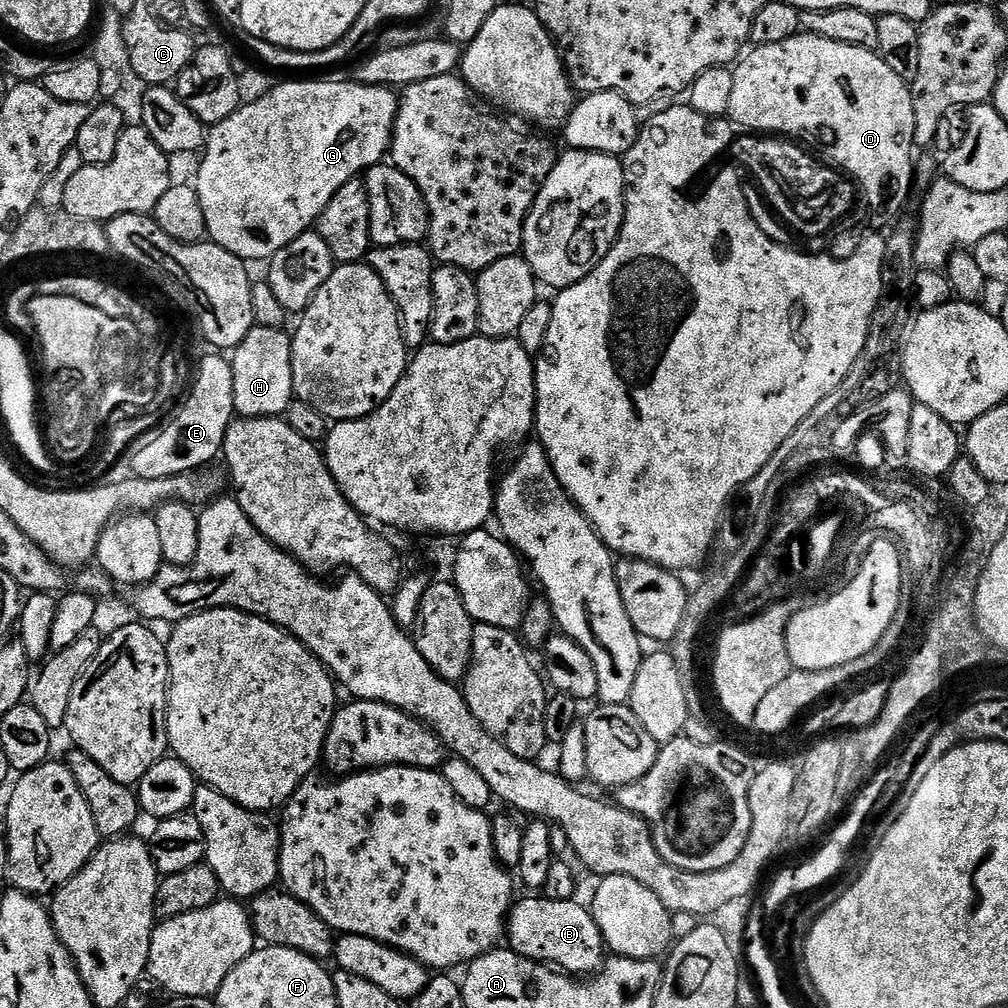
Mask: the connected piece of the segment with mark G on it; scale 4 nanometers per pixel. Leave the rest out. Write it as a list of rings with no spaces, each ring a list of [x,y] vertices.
[[[292,78],[289,84],[280,84],[277,88],[269,90],[265,96],[260,96],[257,100],[241,103],[240,109],[230,118],[222,122],[211,125],[207,133],[207,143],[202,149],[204,161],[200,164],[200,169],[196,172],[194,187],[200,205],[204,211],[204,226],[211,243],[225,248],[227,252],[233,252],[245,262],[252,260],[271,261],[277,252],[281,252],[289,242],[298,238],[302,233],[309,231],[319,221],[320,211],[334,198],[334,194],[343,184],[349,180],[359,177],[361,173],[369,168],[373,168],[385,159],[392,143],[392,130],[396,127],[396,110],[398,107],[398,96],[391,88],[371,88],[365,84],[349,82],[343,84],[340,80],[308,80],[312,78]]]

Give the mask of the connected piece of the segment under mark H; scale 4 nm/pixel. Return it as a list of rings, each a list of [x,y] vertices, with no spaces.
[[[254,326],[231,353],[234,409],[244,418],[280,418],[294,400],[292,391],[292,336],[280,328]]]

